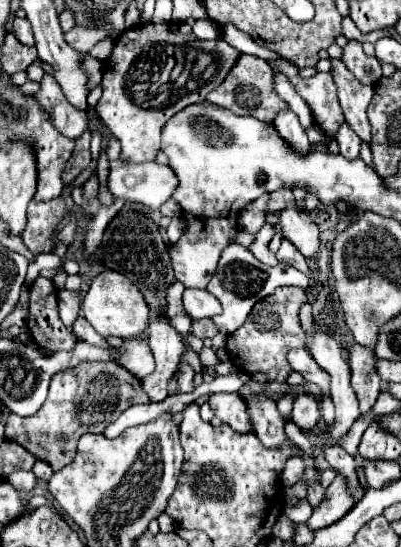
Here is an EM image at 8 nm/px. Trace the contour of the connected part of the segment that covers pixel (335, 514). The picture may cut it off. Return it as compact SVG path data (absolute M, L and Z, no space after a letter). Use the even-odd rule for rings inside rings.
M337 475L333 483L325 489L325 499L317 507L313 507L313 515L307 519L305 525L317 531L321 527L327 527L339 521L351 507L353 507L353 497L347 493L345 479Z

